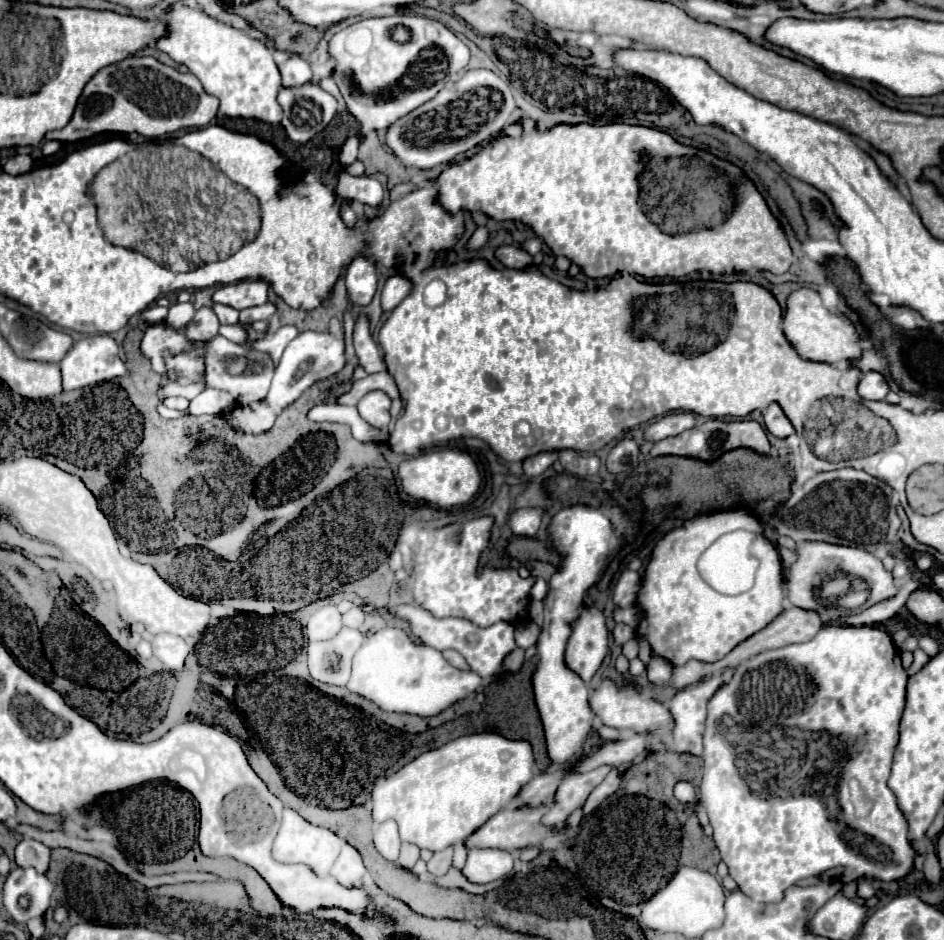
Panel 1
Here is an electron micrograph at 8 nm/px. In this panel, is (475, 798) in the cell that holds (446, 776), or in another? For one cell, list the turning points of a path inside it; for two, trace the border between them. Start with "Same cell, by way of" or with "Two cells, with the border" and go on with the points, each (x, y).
Same cell, by way of (459, 792)

